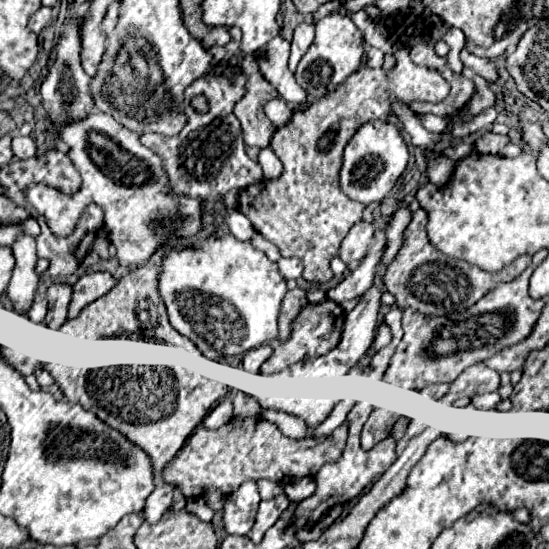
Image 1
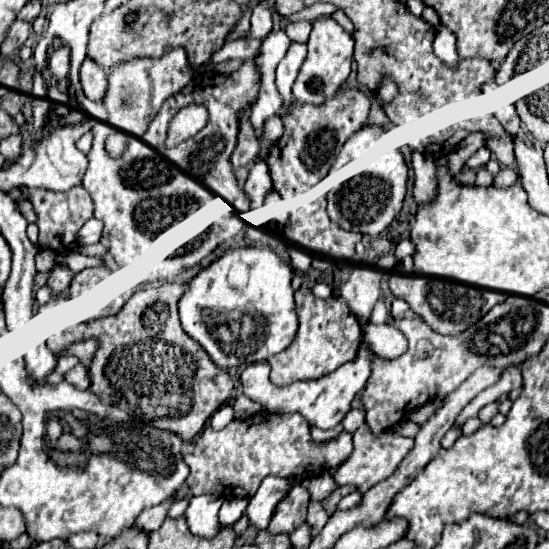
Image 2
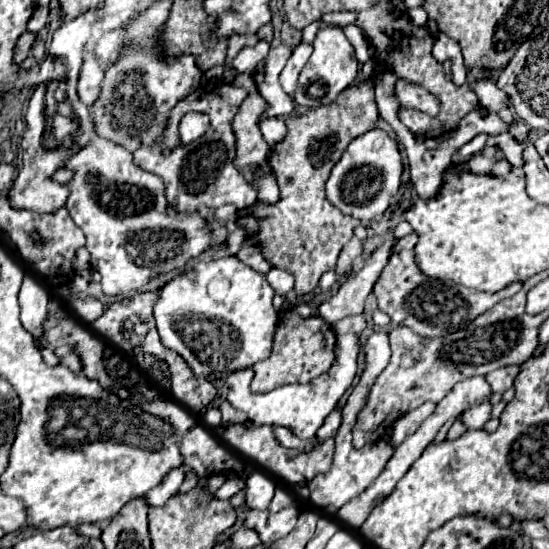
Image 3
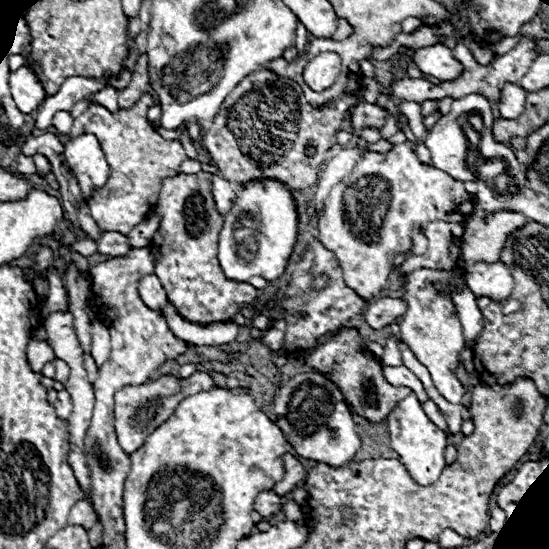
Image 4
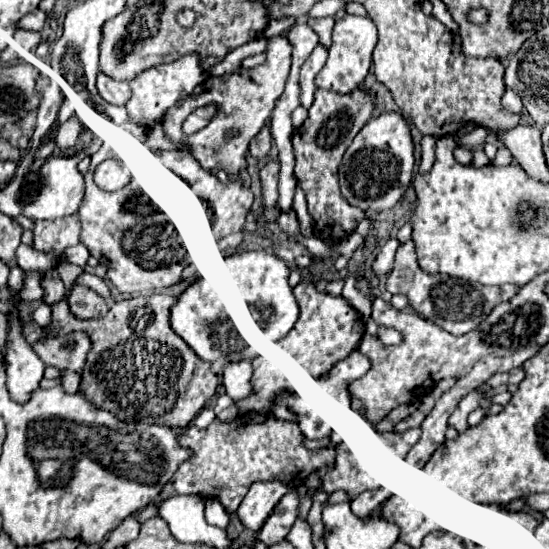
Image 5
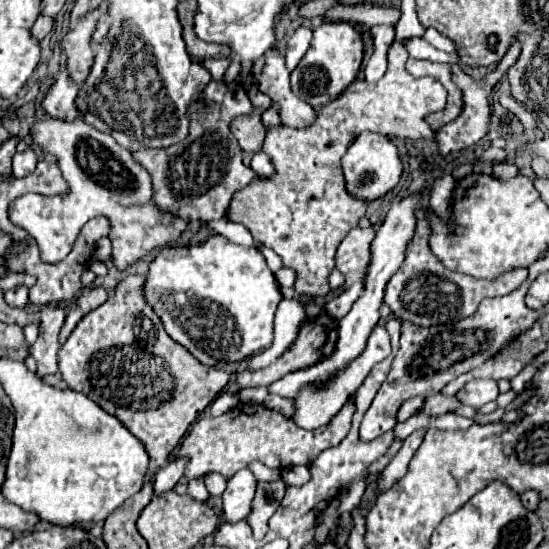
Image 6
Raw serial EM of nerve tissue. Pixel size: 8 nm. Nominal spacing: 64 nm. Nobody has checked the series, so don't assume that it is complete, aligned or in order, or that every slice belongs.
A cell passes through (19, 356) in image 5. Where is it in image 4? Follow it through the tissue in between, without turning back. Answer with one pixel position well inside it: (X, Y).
(316, 15)

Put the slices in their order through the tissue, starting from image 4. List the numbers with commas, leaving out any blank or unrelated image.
4, 5, 2, 3, 1, 6

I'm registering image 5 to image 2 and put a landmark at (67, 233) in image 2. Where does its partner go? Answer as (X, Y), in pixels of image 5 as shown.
(59, 255)

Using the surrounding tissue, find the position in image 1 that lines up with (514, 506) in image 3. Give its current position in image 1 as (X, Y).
(522, 506)

